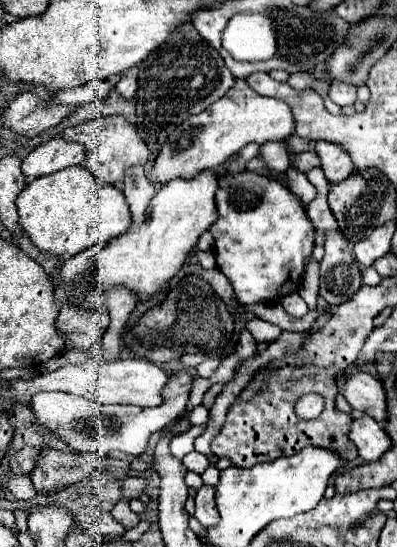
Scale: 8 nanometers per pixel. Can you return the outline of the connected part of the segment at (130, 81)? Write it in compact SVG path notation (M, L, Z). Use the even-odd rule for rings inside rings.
M122 74L118 84L116 84L116 90L120 90L120 94L126 96L126 98L134 98L137 89L138 81L132 74Z

